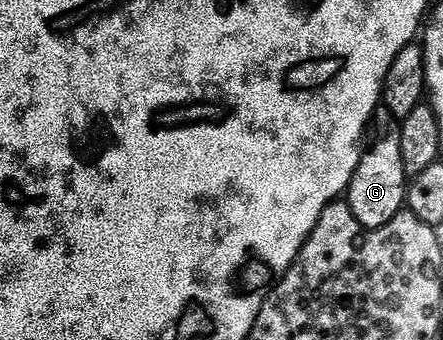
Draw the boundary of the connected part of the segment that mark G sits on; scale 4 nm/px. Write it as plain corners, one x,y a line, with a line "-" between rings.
378,106
371,120
373,144
361,152
361,160
347,188
351,213
363,226
382,227
399,214
407,203
407,176
403,169
403,145
399,120
384,106

